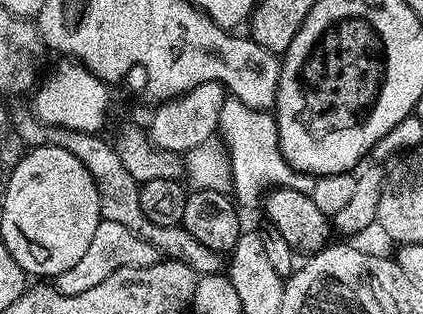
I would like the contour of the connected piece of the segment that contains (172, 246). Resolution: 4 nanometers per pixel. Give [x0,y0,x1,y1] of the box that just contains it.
[16,119,224,276]

